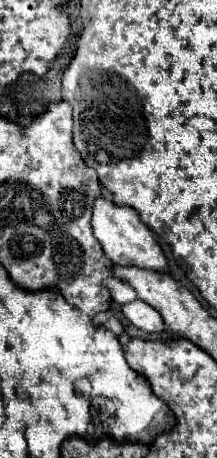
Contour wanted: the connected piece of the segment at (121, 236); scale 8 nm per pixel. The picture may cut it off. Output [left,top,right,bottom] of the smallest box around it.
[93,198,167,270]

